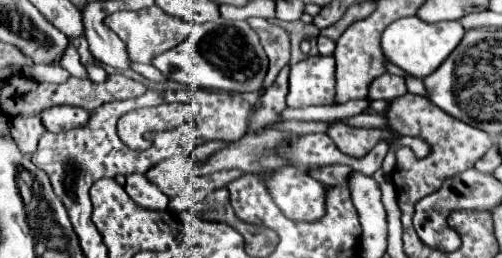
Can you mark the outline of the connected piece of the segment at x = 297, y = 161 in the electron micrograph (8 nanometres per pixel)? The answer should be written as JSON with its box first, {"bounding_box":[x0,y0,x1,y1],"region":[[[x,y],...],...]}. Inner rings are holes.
{"bounding_box":[259,133,389,223],"region":[[[311,133],[311,135],[301,135],[295,141],[285,141],[285,143],[277,145],[275,147],[275,155],[285,159],[287,165],[277,167],[277,169],[263,169],[259,173],[263,175],[265,185],[267,185],[269,193],[271,193],[271,197],[273,197],[275,205],[281,209],[281,213],[287,219],[291,219],[291,221],[309,221],[311,223],[311,221],[319,221],[325,215],[325,211],[327,211],[327,185],[323,185],[321,181],[313,179],[309,175],[311,169],[339,163],[339,165],[349,165],[349,167],[353,167],[355,171],[359,171],[363,175],[373,175],[381,167],[383,159],[387,155],[387,149],[389,149],[387,141],[381,139],[373,147],[373,151],[369,151],[365,157],[353,159],[349,155],[343,155],[335,147],[333,139],[327,133]]]}

